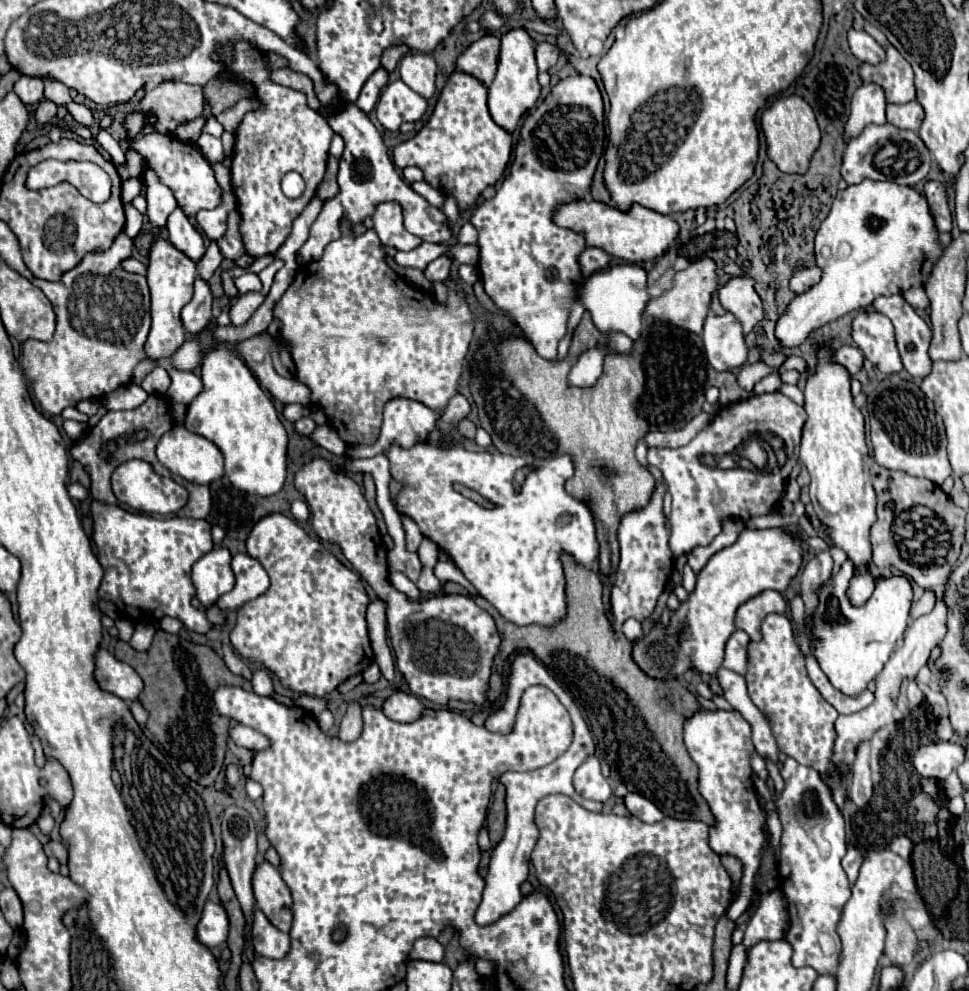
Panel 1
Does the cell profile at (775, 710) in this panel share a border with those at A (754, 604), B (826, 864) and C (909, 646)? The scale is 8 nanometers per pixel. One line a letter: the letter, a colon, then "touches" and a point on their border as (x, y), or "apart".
A: touches (763, 621)
B: touches (806, 765)
C: touches (834, 743)

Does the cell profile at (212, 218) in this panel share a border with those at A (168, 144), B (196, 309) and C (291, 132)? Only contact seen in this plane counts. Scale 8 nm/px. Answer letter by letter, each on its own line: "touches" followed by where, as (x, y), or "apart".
A: touches (210, 208)
B: apart
C: touches (234, 199)

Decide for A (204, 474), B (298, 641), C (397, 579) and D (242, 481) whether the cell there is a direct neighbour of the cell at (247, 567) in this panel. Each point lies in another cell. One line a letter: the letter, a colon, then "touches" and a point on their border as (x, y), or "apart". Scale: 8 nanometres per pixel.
A: apart
B: touches (266, 573)
C: apart
D: apart

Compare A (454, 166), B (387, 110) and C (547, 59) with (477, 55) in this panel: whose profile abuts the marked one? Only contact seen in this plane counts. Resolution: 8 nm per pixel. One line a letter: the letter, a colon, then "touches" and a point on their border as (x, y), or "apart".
A: touches (473, 76)
B: apart
C: apart

